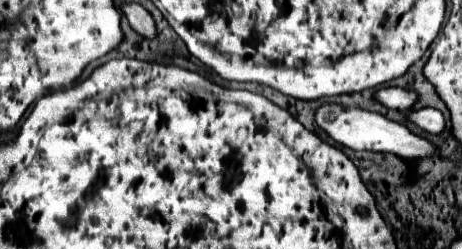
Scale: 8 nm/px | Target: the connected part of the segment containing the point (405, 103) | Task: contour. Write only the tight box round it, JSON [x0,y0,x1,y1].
[375,88,417,110]

